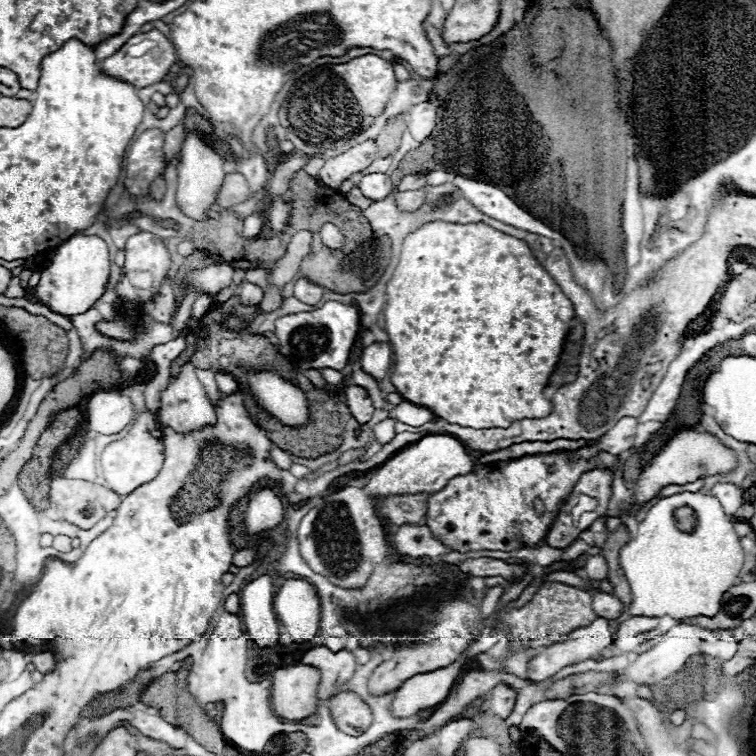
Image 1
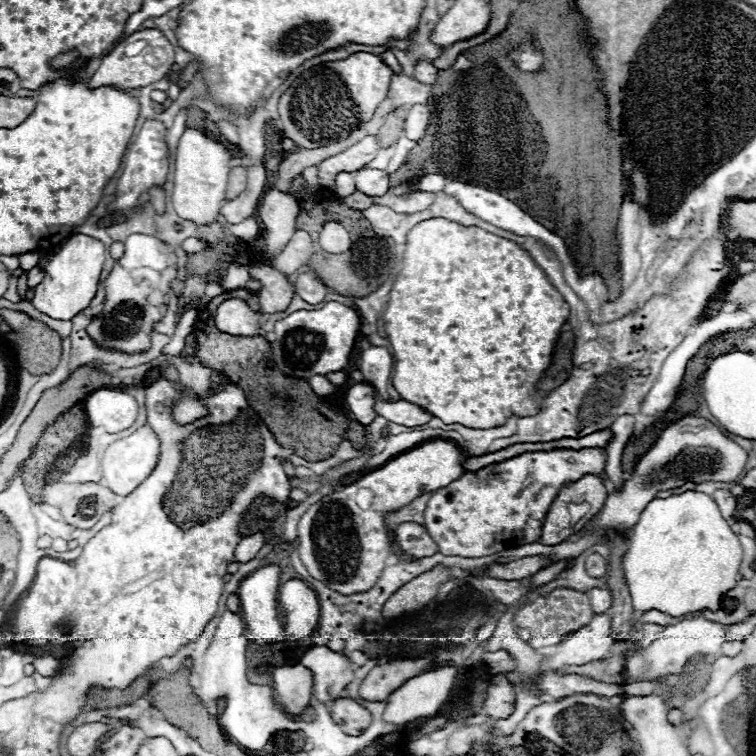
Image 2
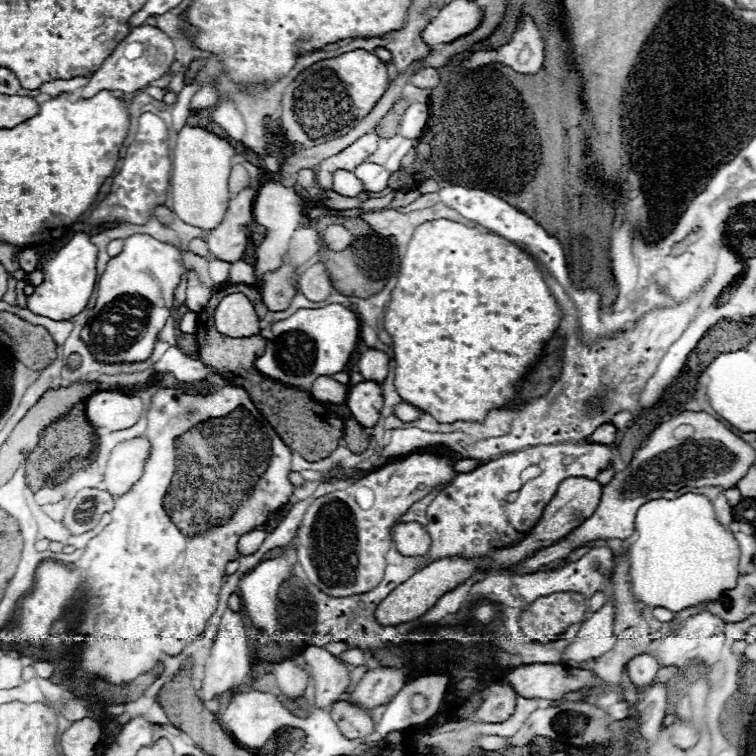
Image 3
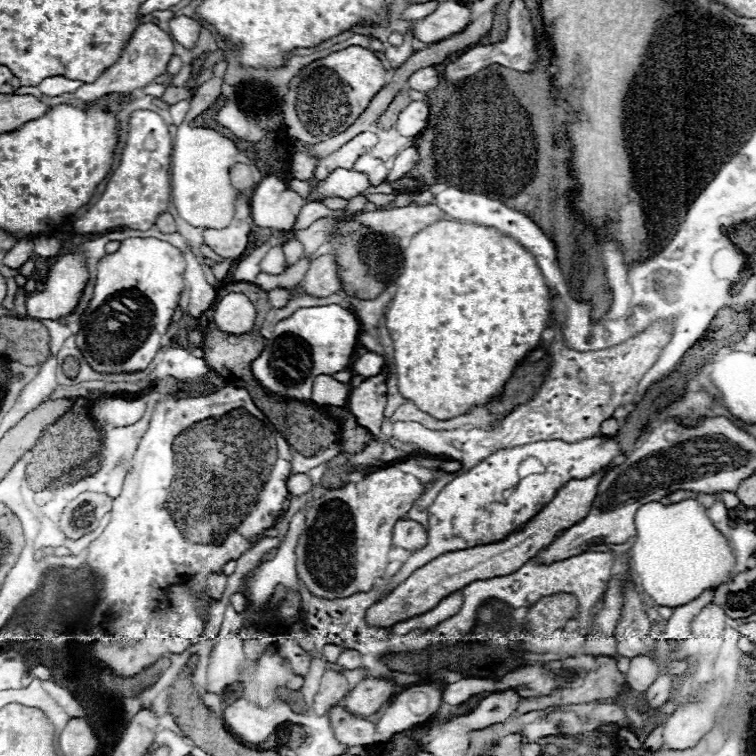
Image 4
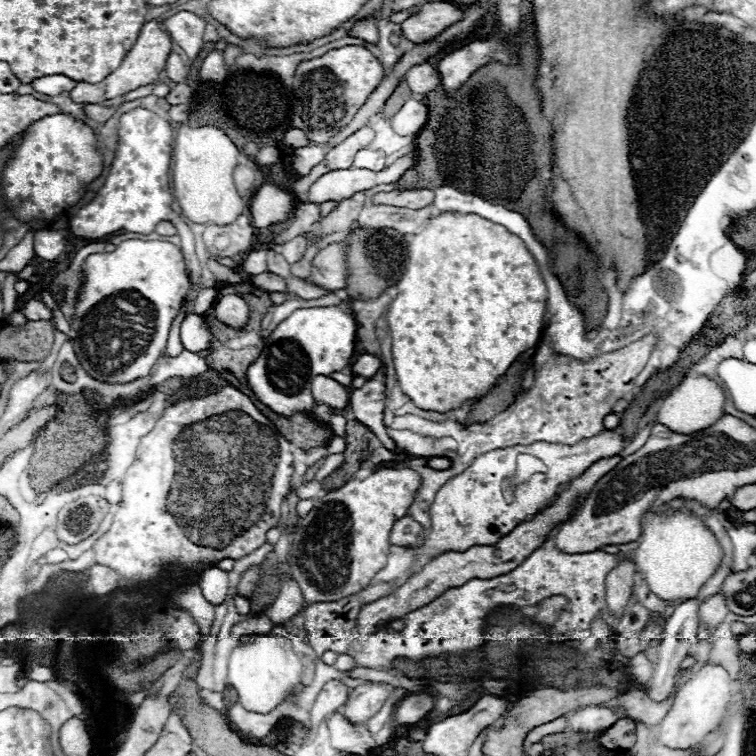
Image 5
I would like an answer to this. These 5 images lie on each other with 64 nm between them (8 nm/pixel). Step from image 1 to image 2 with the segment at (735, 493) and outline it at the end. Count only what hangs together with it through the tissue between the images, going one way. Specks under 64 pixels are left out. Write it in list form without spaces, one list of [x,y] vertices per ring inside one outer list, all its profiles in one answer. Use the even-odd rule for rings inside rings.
[[[716,490],[714,492],[714,502],[718,504],[722,518],[724,520],[732,520],[734,518],[734,510],[736,510],[736,498],[728,492],[728,490]]]

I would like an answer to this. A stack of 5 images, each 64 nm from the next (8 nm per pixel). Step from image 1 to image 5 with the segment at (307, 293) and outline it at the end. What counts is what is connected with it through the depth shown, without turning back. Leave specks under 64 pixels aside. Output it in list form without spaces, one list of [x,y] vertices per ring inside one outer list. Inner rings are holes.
[[[346,242],[328,244],[312,260],[310,280],[326,290],[346,288],[346,274]]]

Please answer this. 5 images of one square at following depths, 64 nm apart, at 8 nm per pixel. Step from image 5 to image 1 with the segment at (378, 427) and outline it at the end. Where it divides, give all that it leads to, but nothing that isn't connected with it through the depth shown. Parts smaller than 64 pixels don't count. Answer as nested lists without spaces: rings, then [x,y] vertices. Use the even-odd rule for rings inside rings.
[[[348,386],[348,388],[344,390],[344,398],[346,398],[346,406],[350,408],[350,414],[352,414],[360,424],[366,424],[366,422],[372,418],[374,406],[372,406],[372,400],[370,400],[366,388]]]

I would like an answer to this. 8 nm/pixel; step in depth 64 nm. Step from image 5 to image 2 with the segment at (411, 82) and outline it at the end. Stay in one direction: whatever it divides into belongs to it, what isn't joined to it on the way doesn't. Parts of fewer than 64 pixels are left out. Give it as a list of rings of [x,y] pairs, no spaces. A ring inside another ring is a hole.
[[[420,62],[414,70],[414,80],[418,80],[420,84],[428,84],[432,86],[436,82],[436,68],[432,66],[432,62]]]

